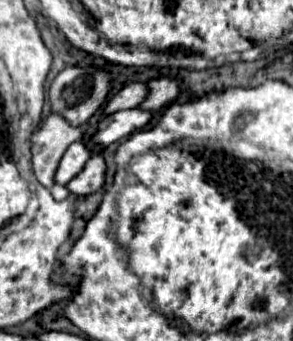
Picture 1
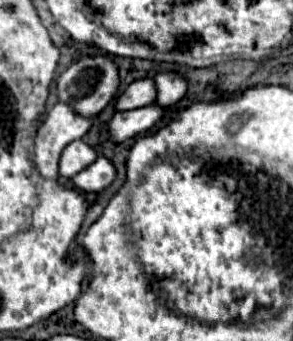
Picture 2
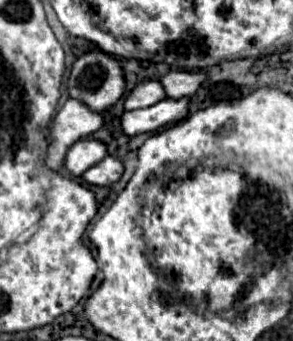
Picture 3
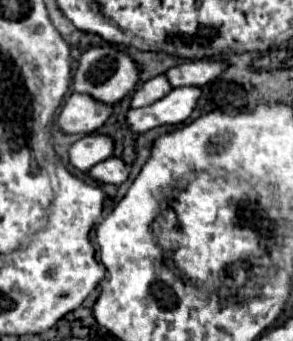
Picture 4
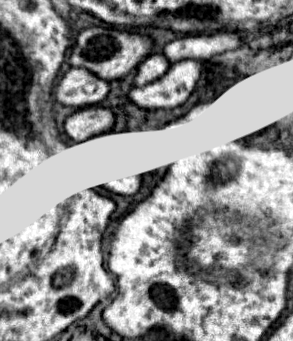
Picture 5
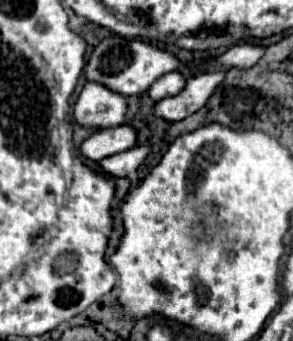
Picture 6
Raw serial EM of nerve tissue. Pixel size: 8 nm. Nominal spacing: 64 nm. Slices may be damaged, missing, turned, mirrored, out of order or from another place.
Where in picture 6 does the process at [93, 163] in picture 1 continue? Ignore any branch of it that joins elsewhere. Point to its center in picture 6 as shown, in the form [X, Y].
[118, 166]

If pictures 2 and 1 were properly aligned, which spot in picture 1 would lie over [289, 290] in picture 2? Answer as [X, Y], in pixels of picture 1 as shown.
[286, 285]

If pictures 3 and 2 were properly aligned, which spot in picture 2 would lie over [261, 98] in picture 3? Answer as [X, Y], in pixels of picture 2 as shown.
[265, 103]

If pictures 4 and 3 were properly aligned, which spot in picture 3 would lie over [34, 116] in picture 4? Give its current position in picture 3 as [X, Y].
[37, 117]

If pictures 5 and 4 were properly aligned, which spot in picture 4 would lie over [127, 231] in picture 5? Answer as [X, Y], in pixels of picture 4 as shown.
[122, 220]

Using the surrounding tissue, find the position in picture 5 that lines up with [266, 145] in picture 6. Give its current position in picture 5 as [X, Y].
[277, 170]

